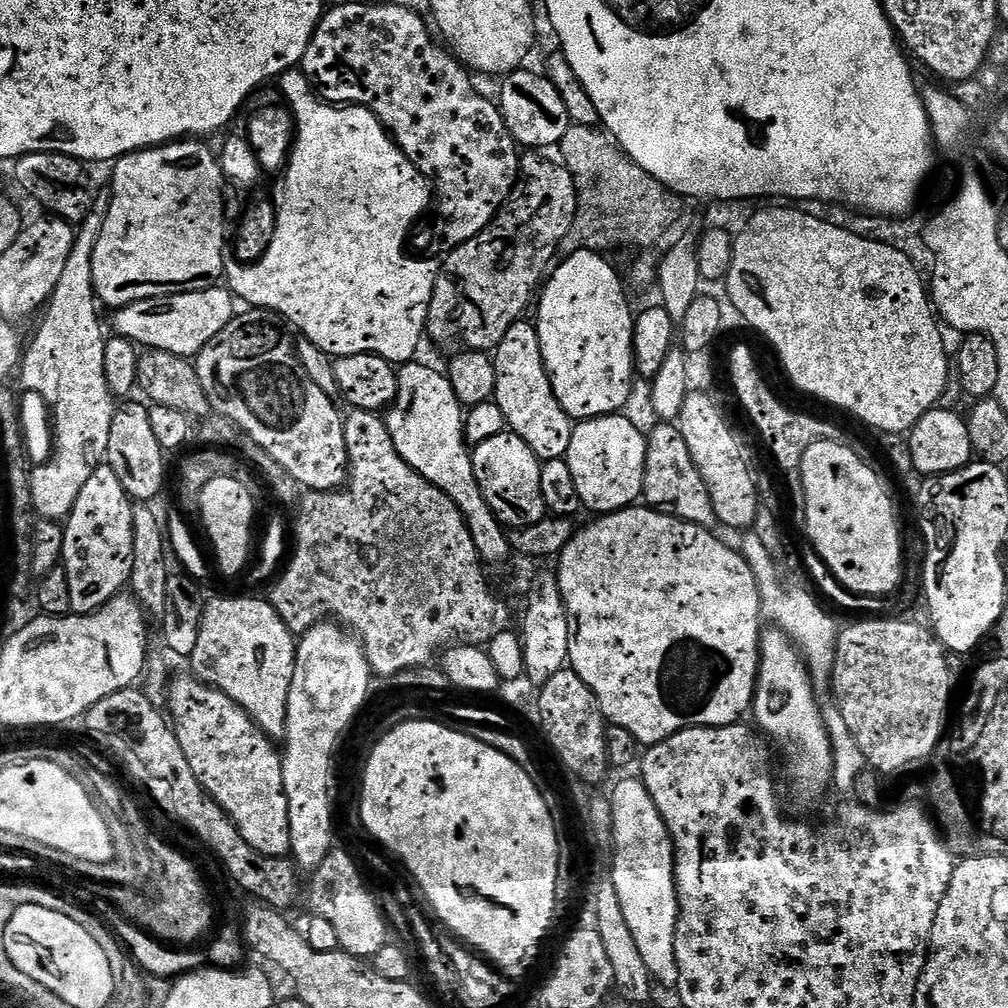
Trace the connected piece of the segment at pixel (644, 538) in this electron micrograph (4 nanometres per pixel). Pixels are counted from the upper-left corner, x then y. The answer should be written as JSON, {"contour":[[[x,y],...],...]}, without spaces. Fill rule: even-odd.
{"contour":[[[633,506],[623,508],[620,512],[609,512],[601,515],[593,524],[588,524],[584,529],[582,527],[575,533],[572,540],[558,555],[558,575],[560,577],[560,589],[562,590],[562,598],[566,602],[566,610],[568,611],[568,619],[572,622],[572,639],[568,642],[568,664],[576,671],[578,678],[582,678],[582,682],[586,682],[586,686],[590,686],[590,690],[594,690],[594,698],[598,698],[598,706],[602,710],[605,721],[609,725],[621,728],[622,730],[630,730],[630,734],[634,734],[637,744],[641,746],[651,746],[662,742],[666,738],[670,738],[674,734],[678,734],[687,728],[721,728],[727,724],[737,723],[741,719],[740,716],[744,711],[753,707],[756,698],[756,679],[760,673],[760,642],[762,639],[762,627],[760,628],[760,612],[762,616],[762,605],[760,602],[760,591],[758,590],[758,582],[754,578],[754,570],[748,565],[748,560],[744,557],[743,551],[731,548],[728,544],[723,544],[715,535],[715,531],[703,528],[700,524],[688,524],[685,520],[680,520],[676,516],[670,516],[666,512],[657,512],[654,508],[647,506]]]}

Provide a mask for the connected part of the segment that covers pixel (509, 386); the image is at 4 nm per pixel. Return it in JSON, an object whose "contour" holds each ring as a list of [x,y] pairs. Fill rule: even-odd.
{"contour":[[[521,318],[506,330],[502,342],[494,350],[496,366],[496,394],[494,403],[502,410],[505,425],[534,450],[541,462],[565,459],[570,450],[574,421],[562,410],[544,368],[542,346],[538,342],[535,323]]]}

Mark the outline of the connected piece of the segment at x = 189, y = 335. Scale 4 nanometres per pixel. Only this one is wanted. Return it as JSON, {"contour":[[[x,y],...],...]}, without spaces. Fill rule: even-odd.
{"contour":[[[224,286],[207,288],[201,292],[156,296],[152,300],[139,300],[133,304],[127,304],[124,308],[115,309],[113,316],[116,317],[112,320],[111,331],[122,338],[133,340],[137,346],[144,350],[156,349],[185,358],[195,358],[237,315],[238,309],[236,309],[235,303],[237,304],[237,301],[234,299],[233,293]]]}

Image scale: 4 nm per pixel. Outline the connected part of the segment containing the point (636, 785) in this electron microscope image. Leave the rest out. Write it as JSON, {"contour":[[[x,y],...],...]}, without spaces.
{"contour":[[[633,778],[618,781],[616,789],[610,792],[610,799],[615,844],[614,855],[611,857],[613,860],[610,879],[614,882],[614,890],[618,890],[618,902],[622,902],[622,915],[626,917],[626,926],[630,926],[630,931],[634,934],[638,951],[646,962],[646,970],[650,970],[657,985],[665,984],[672,990],[678,982],[678,958],[674,954],[674,942],[680,917],[680,903],[676,897],[676,851],[672,848],[666,822],[658,806],[654,806],[654,798],[650,798],[643,780]]]}

